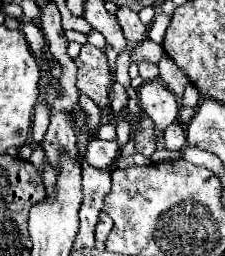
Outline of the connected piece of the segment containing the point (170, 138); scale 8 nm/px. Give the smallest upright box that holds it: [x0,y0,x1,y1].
[164,123,186,151]

